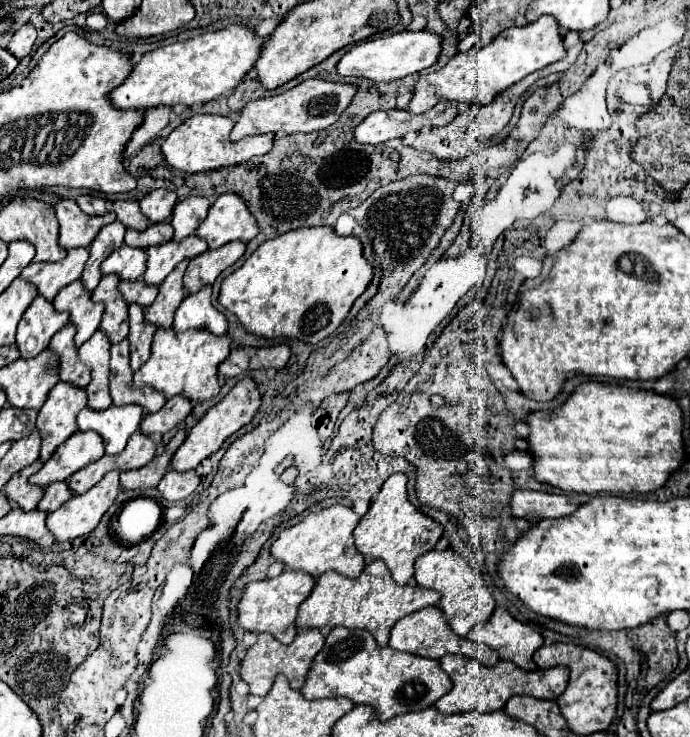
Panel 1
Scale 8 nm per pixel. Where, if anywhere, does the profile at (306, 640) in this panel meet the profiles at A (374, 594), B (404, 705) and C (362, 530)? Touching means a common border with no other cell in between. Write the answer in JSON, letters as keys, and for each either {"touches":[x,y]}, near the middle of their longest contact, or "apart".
{"A":{"touches":[310,628]},"B":{"touches":[313,660]},"C":"apart"}

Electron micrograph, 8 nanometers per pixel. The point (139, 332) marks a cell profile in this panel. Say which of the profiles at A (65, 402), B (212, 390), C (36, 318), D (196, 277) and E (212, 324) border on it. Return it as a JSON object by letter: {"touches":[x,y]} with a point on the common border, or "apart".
{"A":"apart","B":{"touches":[150,352]},"C":"apart","D":"apart","E":"apart"}

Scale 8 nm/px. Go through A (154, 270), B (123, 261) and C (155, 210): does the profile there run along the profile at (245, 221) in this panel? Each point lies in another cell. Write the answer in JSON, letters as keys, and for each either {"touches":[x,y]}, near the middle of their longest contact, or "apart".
{"A":{"touches":[202,239]},"B":"apart","C":"apart"}

